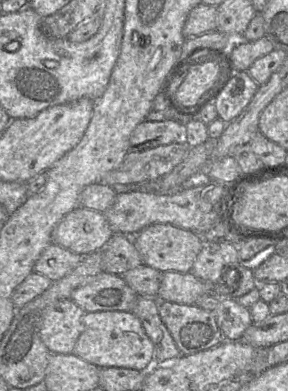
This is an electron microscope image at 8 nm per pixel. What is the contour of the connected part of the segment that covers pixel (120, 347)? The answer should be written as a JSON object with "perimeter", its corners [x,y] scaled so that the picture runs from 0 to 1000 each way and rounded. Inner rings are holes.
{"perimeter":[[[330,795],[295,798],[292,847],[271,862],[253,903],[340,941],[413,939],[497,949],[507,957],[549,941],[535,908],[535,882],[503,852],[479,811],[455,795]]]}

